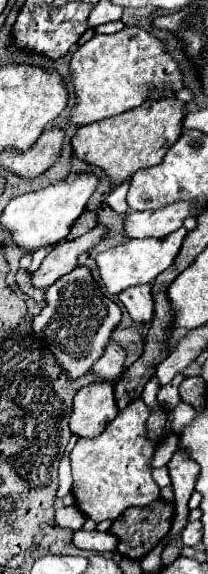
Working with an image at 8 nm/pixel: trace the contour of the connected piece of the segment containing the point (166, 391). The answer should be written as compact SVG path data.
M177 375L169 385L165 385L165 387L159 389L157 399L159 399L159 403L161 403L165 409L173 409L173 407L181 401L181 397L179 397L179 383L181 383L183 379L185 379L183 375Z

